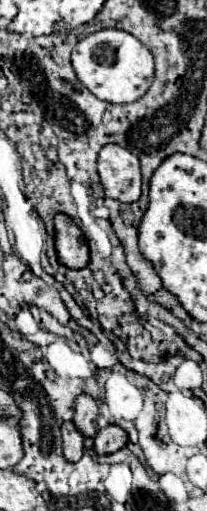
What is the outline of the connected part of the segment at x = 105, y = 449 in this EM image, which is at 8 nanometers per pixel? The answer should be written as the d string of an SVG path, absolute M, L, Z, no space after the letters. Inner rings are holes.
M107 425L95 435L95 453L107 455L127 445L127 433L117 425Z

